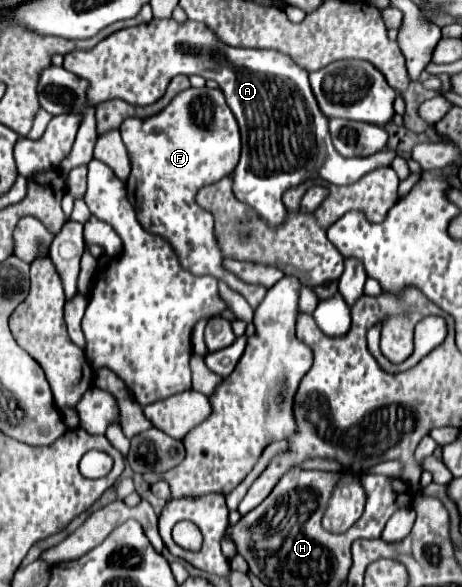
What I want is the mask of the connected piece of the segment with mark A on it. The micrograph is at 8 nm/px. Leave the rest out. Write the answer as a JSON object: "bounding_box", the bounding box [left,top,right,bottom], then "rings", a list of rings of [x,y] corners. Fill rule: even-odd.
{"bounding_box":[63,18,397,226],"rings":[[[153,18],[149,24],[117,30],[91,50],[65,54],[63,68],[89,82],[89,102],[93,102],[93,106],[113,98],[121,98],[129,104],[153,104],[165,94],[169,82],[179,74],[183,76],[199,74],[205,80],[215,80],[223,90],[225,100],[241,128],[243,150],[241,150],[241,160],[233,172],[233,192],[241,202],[255,208],[257,214],[269,222],[269,226],[281,224],[287,216],[287,210],[281,202],[285,190],[305,180],[323,180],[337,186],[353,184],[371,170],[391,166],[393,158],[397,156],[397,152],[393,150],[381,150],[381,154],[373,154],[373,158],[343,158],[331,144],[327,118],[321,114],[317,100],[311,92],[307,70],[297,66],[289,56],[275,50],[251,50],[251,48],[227,46],[217,36],[213,36],[213,30],[193,20],[179,24],[173,18],[163,18],[163,20]]]}

